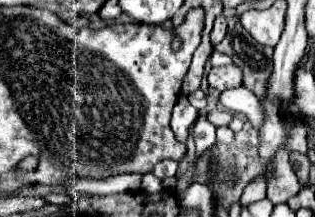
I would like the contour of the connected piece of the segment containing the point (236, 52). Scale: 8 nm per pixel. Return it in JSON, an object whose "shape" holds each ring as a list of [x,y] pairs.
{"shape":[[[239,23],[227,33],[227,37],[215,47],[221,53],[227,53],[235,65],[243,69],[243,85],[263,99],[263,87],[273,71],[273,47],[257,43]]]}

